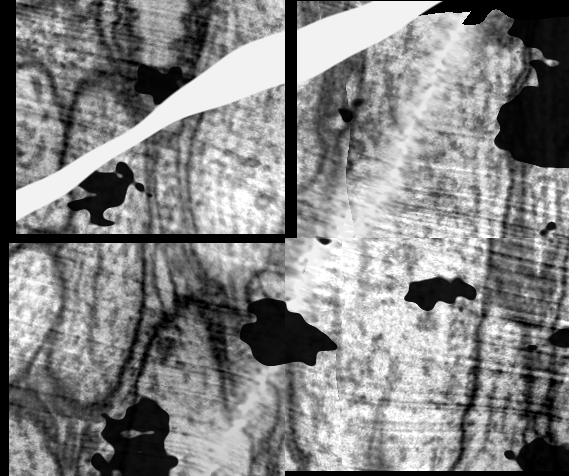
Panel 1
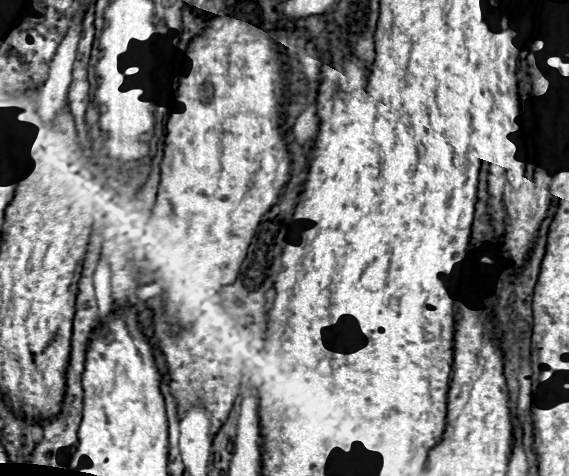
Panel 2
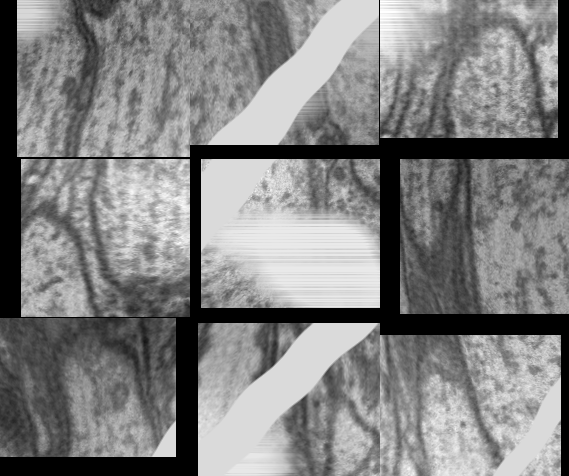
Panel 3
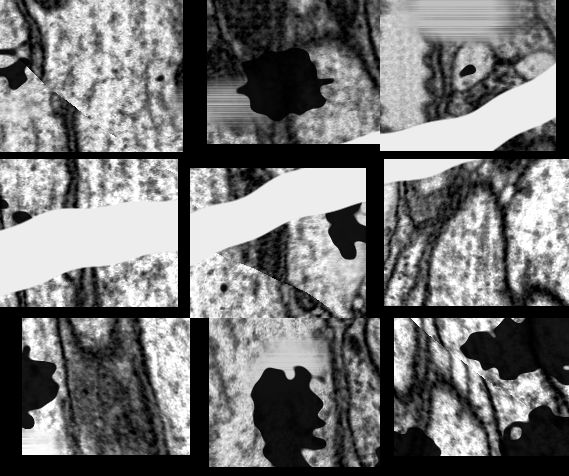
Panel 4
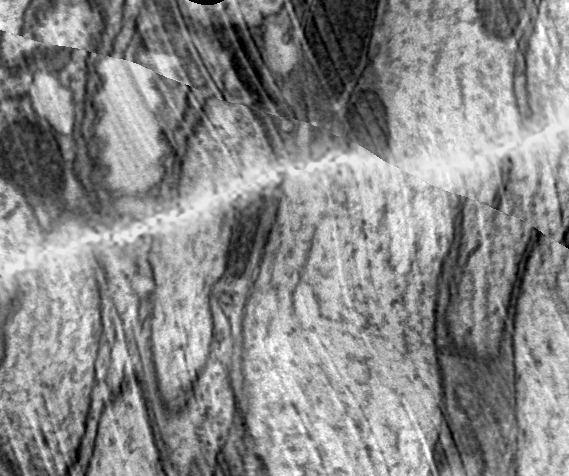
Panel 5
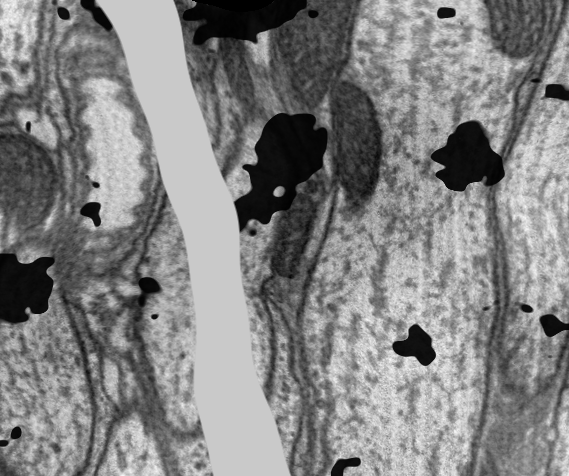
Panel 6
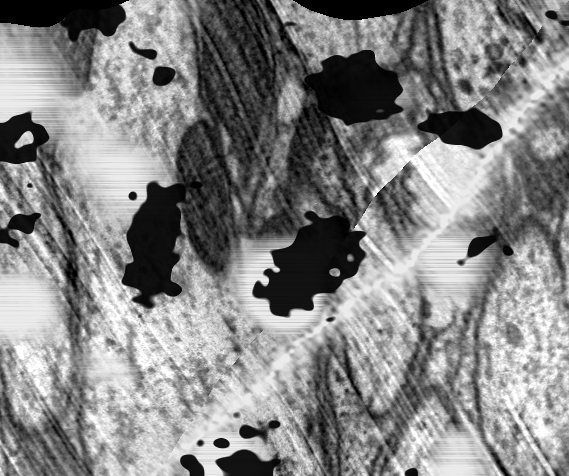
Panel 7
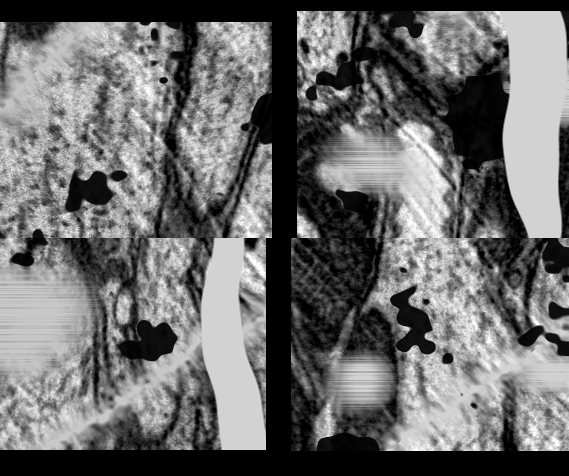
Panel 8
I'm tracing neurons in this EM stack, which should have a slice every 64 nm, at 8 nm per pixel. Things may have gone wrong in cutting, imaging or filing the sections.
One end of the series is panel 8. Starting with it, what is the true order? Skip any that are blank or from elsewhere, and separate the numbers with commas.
8, 7, 6, 5, 4, 3, 2, 1

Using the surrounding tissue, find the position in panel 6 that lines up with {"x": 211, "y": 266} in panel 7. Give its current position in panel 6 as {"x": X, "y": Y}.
{"x": 357, "y": 223}

